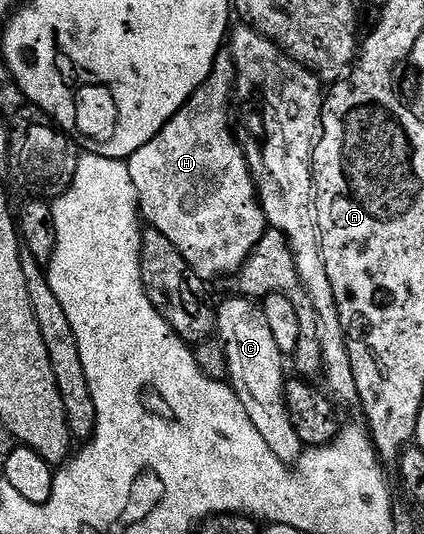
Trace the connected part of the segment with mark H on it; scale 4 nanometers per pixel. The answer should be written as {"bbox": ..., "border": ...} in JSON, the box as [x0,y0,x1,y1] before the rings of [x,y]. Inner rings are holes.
{"bbox":[127,52,266,280],"border":[[[221,52],[214,60],[210,76],[206,76],[190,100],[186,100],[186,104],[160,129],[154,140],[142,144],[142,148],[127,159],[143,221],[151,229],[162,232],[162,236],[178,248],[192,271],[205,280],[220,278],[223,274],[235,275],[258,240],[262,240],[266,229],[264,210],[258,201],[250,163],[234,137],[233,127],[232,130],[228,127],[228,101],[231,98],[233,101],[236,85],[236,65],[232,62],[232,55]]]}

